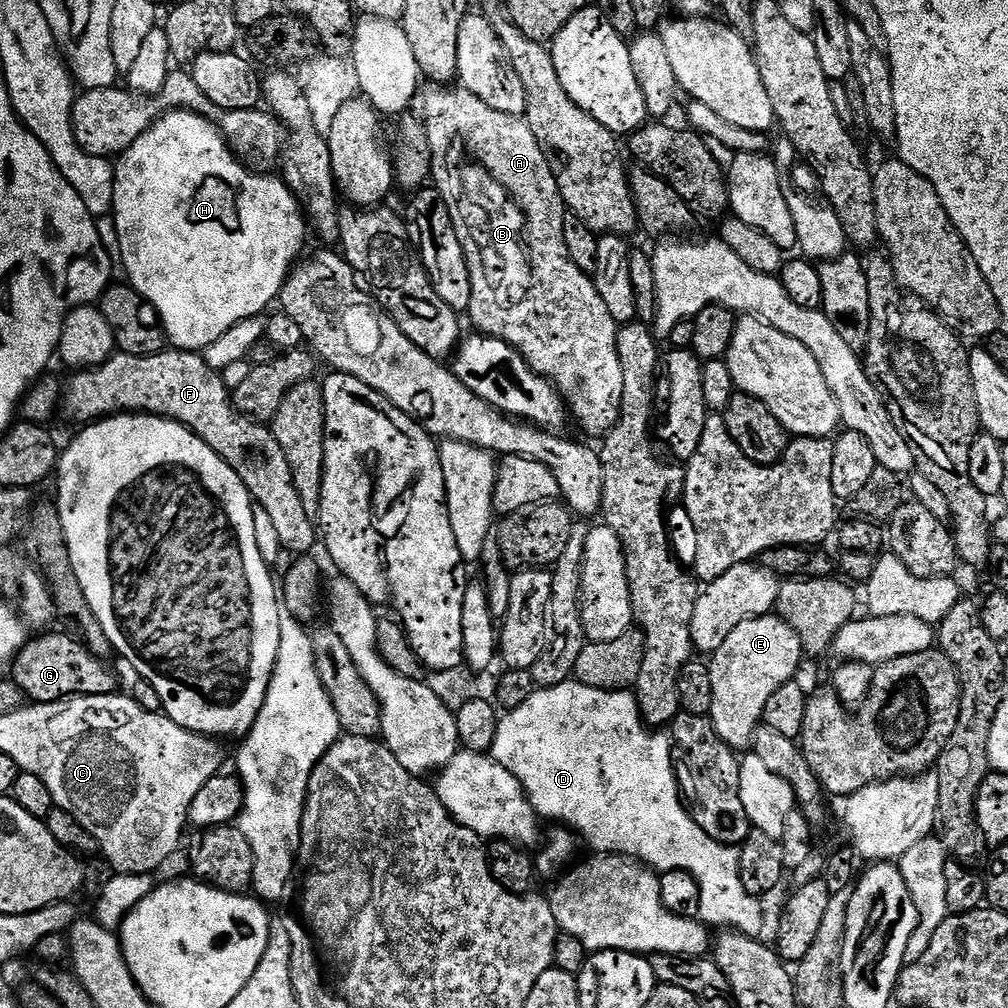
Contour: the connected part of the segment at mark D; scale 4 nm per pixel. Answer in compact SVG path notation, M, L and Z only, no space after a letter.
M575 678L553 688L541 688L533 692L530 698L526 698L526 702L522 702L522 706L511 709L507 714L500 716L500 725L494 734L494 746L490 750L490 755L499 764L506 766L506 770L510 770L510 774L514 774L514 778L518 778L518 782L522 782L524 792L528 795L528 800L534 806L537 816L543 818L545 821L556 819L556 822L571 828L583 843L585 840L593 848L591 850L593 853L627 856L655 870L657 873L669 872L670 870L688 872L698 882L698 890L700 891L700 916L709 925L724 924L720 926L742 932L747 936L759 937L761 935L760 931L764 928L764 908L760 904L763 903L757 897L750 895L746 890L746 886L742 886L739 851L727 844L714 842L714 838L706 835L692 820L692 813L682 799L682 788L678 783L678 772L674 767L673 741L670 739L667 731L653 730L649 725L645 724L642 717L640 717L636 697L631 691L607 692L606 690L598 690L597 688L591 688L585 684L581 684Z

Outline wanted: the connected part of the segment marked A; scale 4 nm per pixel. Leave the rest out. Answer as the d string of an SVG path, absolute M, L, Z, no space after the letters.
M474 94L468 96L456 96L456 100L444 100L444 116L448 116L448 124L460 116L460 108L464 104L472 104L476 108L476 116L480 116L480 124L488 120L490 131L464 132L468 140L472 140L472 148L476 148L471 159L487 164L520 200L524 200L524 212L528 212L528 228L532 228L532 264L536 264L536 284L532 284L532 292L528 292L528 300L500 300L500 296L492 296L488 288L476 288L476 292L470 292L470 306L466 309L466 316L472 319L472 324L477 333L492 336L496 340L506 342L532 367L533 372L544 377L553 388L560 394L567 411L589 432L592 436L603 438L607 436L620 417L622 406L622 362L618 362L618 350L616 349L616 333L618 325L614 318L610 318L610 310L606 310L606 302L598 295L596 281L589 273L582 271L570 258L564 241L564 217L566 209L564 199L558 190L558 182L552 173L550 162L538 146L538 138L534 138L534 130L530 130L527 119L510 114L502 114L498 110L490 110L486 102L474 98Z

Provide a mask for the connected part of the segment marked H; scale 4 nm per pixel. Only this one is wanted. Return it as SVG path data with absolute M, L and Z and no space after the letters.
M173 110L165 112L155 124L149 126L140 137L131 144L119 157L115 165L114 202L111 215L116 222L118 234L118 257L124 263L127 283L156 311L159 323L162 325L167 343L173 349L185 352L200 352L211 344L216 344L235 324L256 316L259 312L267 313L271 304L277 303L280 291L288 280L290 269L301 259L300 251L304 248L304 228L306 232L306 217L287 184L279 175L261 174L249 170L237 160L231 148L225 144L223 136L215 125L209 123L204 116L196 112L181 112Z

